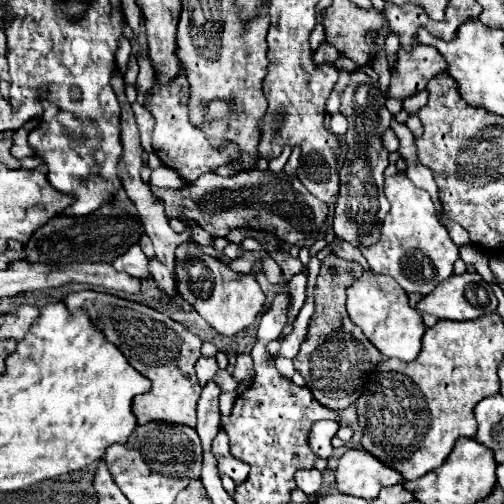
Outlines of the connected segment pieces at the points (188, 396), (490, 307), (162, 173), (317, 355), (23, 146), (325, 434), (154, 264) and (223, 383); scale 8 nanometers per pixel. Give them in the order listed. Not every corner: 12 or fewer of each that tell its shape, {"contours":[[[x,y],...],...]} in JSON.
{"contours":[[[74,292],[152,382],[138,424],[196,426],[202,340],[150,306]],[[476,272],[452,274],[418,302],[442,320],[496,312],[490,284]],[[172,168],[152,170],[150,182],[158,188],[180,188],[184,180]],[[322,260],[308,338],[294,358],[324,408],[352,406],[384,358],[346,312],[364,274]],[[30,128],[14,132],[12,154],[16,158],[32,156],[28,144]],[[320,420],[310,428],[310,450],[318,458],[332,456],[330,440],[336,420]],[[158,258],[148,265],[159,288],[168,295],[175,290],[175,281]],[[218,370],[214,382],[222,392],[234,392],[238,382],[226,370]]]}

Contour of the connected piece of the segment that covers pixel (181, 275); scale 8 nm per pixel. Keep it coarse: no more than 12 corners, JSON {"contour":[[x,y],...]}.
{"contour":[[192,240],[176,288],[222,336],[252,326],[266,298]]}

